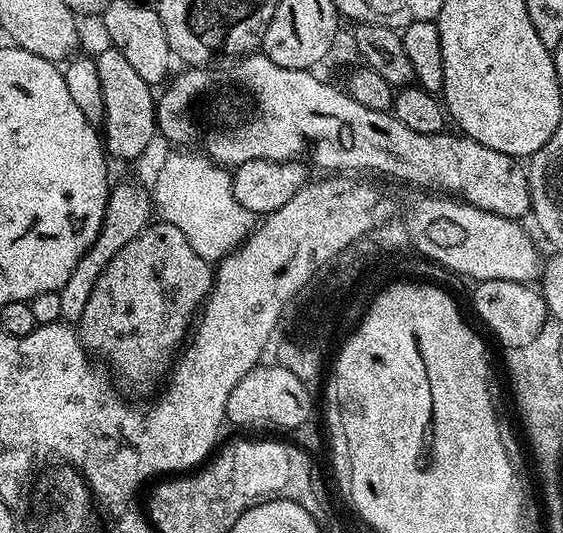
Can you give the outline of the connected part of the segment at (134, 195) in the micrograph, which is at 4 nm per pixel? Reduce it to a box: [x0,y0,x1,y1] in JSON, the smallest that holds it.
[59,183,154,325]

